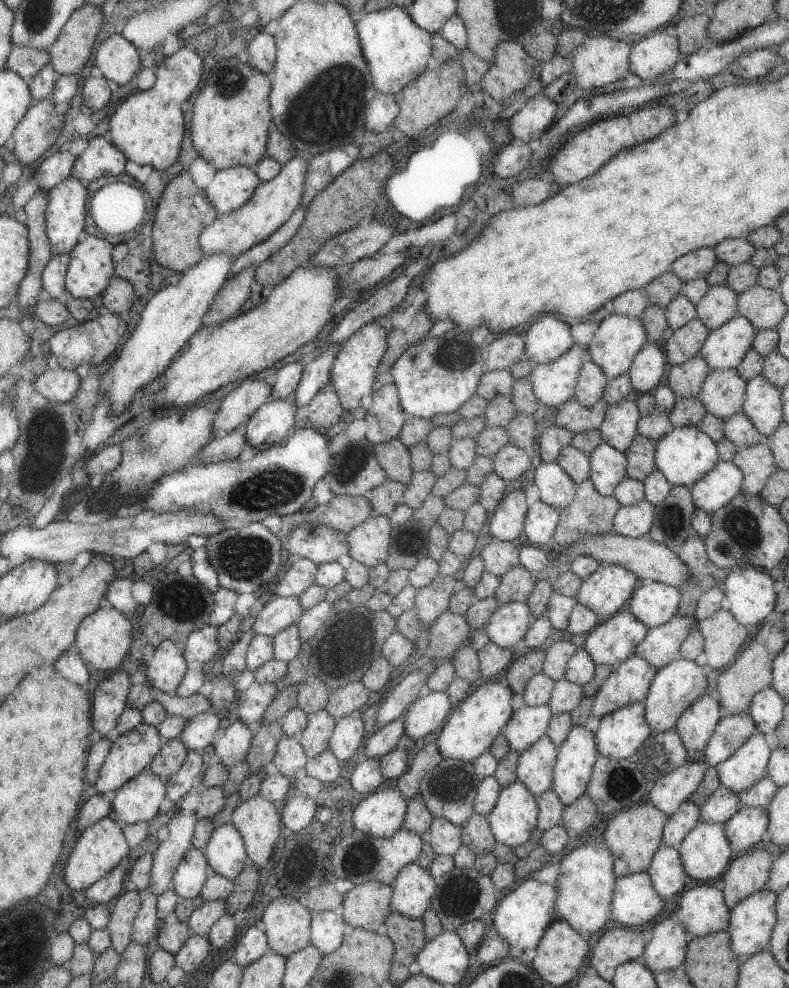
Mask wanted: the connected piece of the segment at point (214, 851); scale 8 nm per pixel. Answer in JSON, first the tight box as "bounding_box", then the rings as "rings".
{"bounding_box":[202,822,246,880],"rings":[[[230,822],[214,828],[202,850],[209,874],[234,880],[246,866],[242,838]]]}

